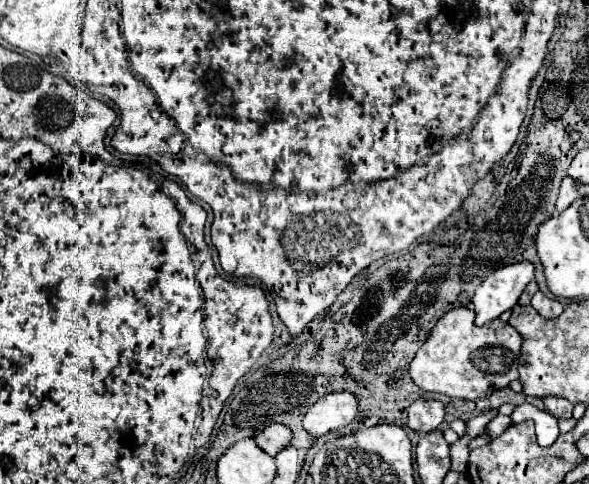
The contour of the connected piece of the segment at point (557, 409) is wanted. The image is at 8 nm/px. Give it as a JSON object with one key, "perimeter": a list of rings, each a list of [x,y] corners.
{"perimeter":[[[544,398],[546,412],[550,412],[554,418],[572,418],[572,404],[564,398]]]}

